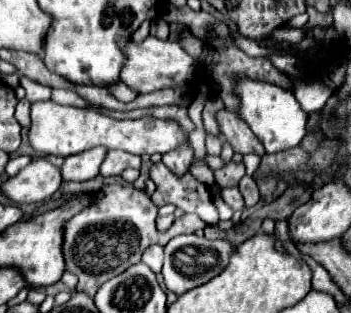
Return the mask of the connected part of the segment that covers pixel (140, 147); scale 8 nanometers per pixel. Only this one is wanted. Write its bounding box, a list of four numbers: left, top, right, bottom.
[29,101,187,157]

